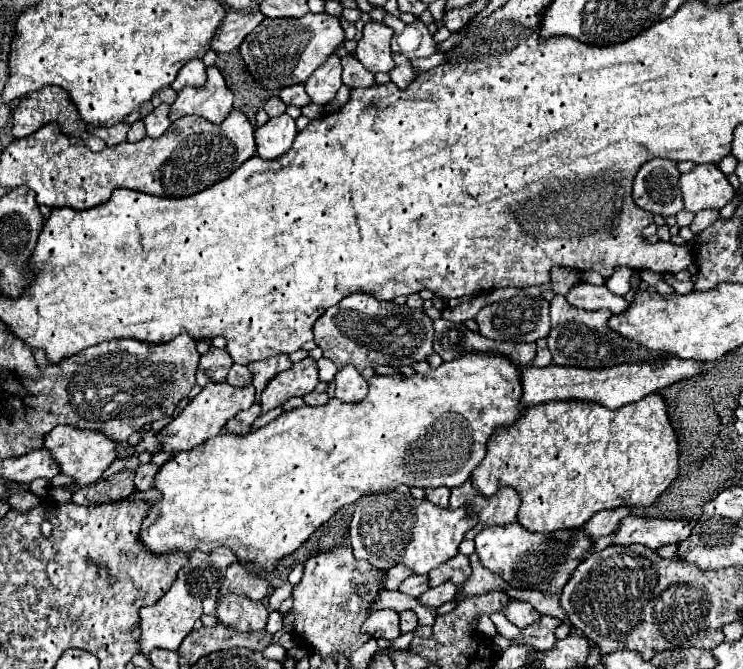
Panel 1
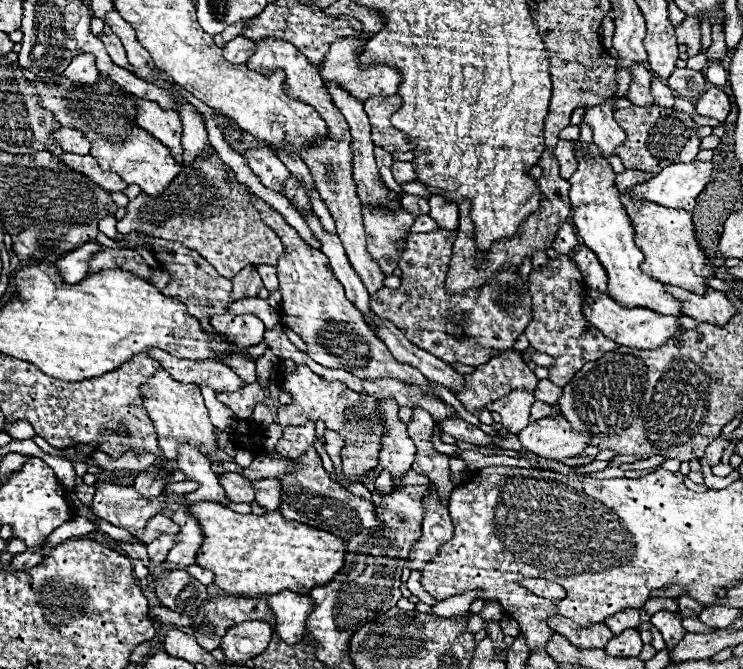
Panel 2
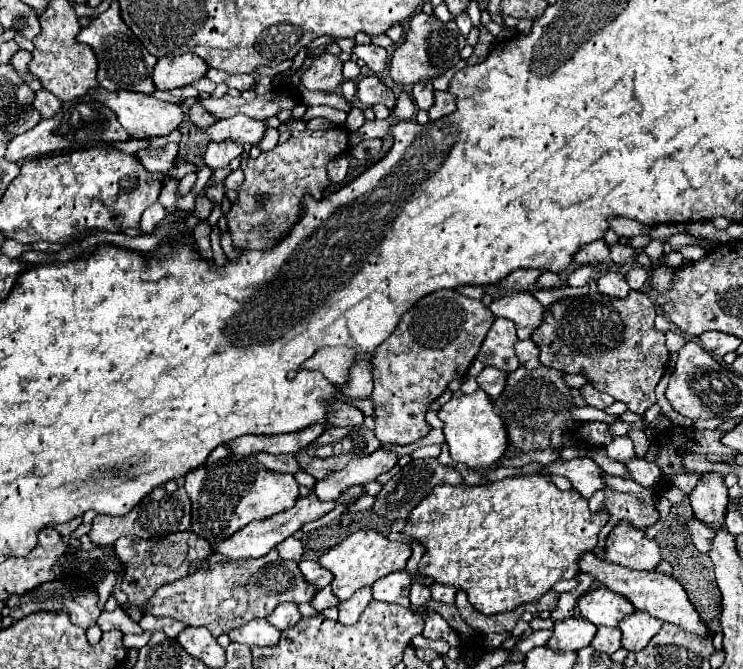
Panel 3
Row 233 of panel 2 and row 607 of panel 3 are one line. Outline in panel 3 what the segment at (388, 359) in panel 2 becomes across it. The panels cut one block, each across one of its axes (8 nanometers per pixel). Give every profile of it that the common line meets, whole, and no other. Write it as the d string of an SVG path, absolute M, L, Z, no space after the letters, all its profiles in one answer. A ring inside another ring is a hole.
M292 602L280 604L278 608L274 608L274 612L270 616L266 616L266 622L278 630L292 628L298 620L300 620L300 612L298 612L298 606Z

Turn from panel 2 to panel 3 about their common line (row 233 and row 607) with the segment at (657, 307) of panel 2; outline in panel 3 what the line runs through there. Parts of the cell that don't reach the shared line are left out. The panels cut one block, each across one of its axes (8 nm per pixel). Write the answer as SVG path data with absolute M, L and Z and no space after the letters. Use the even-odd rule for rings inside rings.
M598 586L578 600L580 616L596 626L618 626L622 618L634 612L634 606L620 594Z

